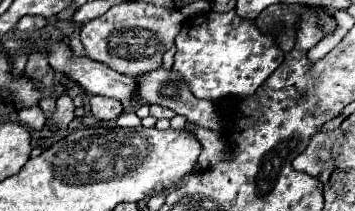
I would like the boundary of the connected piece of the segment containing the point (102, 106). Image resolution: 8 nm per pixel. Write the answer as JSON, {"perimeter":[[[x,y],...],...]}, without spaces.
{"perimeter":[[[96,95],[96,97],[90,97],[90,111],[100,121],[112,121],[112,119],[122,115],[124,107],[116,99],[108,99],[108,97],[98,97]]]}

